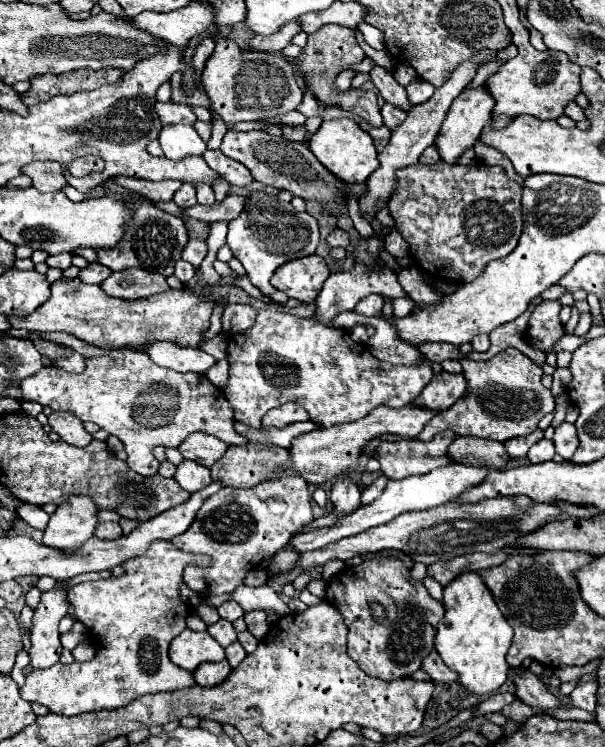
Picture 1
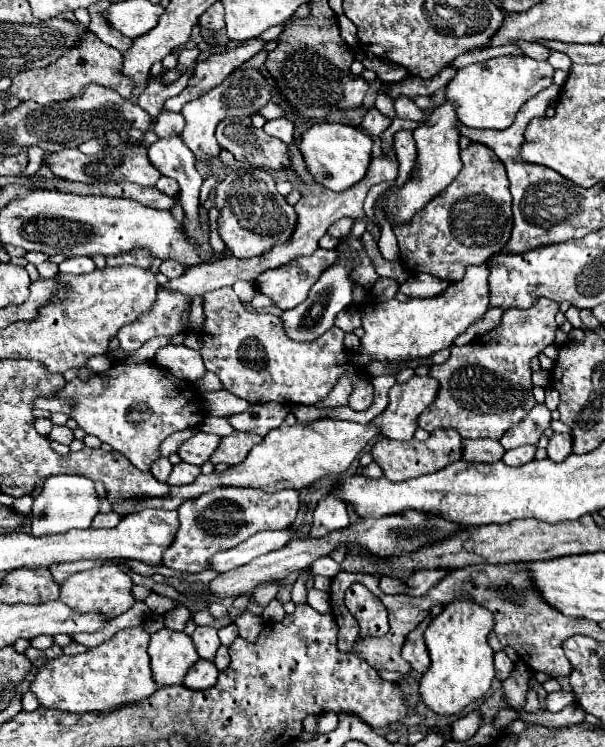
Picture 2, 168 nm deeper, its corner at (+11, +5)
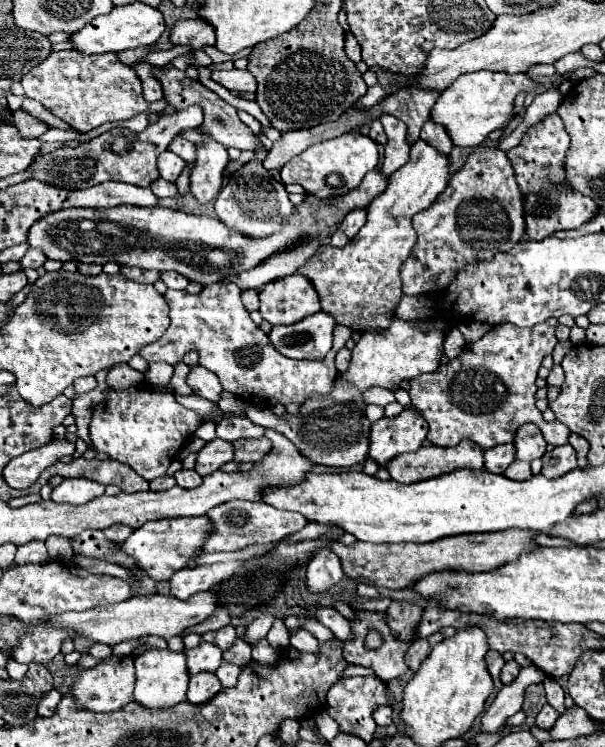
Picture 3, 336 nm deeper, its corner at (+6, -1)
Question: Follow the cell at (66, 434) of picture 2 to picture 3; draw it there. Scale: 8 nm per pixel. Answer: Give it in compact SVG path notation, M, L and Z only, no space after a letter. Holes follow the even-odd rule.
M52 439L44 447L38 447L34 451L22 453L20 457L12 459L4 469L4 479L14 489L26 489L38 479L38 475L46 467L58 463L62 457L72 453L74 453L74 443L70 443L68 439Z

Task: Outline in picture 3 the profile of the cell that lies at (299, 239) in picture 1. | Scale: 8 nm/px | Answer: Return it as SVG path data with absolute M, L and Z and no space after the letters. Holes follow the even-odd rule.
M250 161L244 167L230 177L226 187L222 187L222 191L214 201L214 209L216 209L216 215L228 227L236 227L250 237L266 237L282 227L284 219L292 215L294 205L290 203L284 185L274 181L270 173L262 167L262 163L254 163L252 167L252 161Z

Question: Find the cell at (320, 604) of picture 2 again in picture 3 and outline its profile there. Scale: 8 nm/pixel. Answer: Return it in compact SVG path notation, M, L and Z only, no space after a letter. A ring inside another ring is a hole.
M320 607L316 609L316 619L326 625L340 641L350 641L352 639L352 629L350 623L336 611L330 607Z

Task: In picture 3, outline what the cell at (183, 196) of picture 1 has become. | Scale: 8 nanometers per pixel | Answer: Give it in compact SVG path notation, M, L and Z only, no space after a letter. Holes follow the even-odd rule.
M156 179L154 183L150 183L150 189L154 191L154 195L158 197L174 197L178 191L176 191L176 185L170 183L170 181L164 181L164 179Z

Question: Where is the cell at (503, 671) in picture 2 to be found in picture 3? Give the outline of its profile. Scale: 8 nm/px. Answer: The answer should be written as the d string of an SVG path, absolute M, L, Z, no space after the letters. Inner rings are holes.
M496 651L486 653L486 667L488 667L488 673L492 675L492 679L496 679L500 675L502 665L504 665L504 659L500 657L500 653L496 653Z

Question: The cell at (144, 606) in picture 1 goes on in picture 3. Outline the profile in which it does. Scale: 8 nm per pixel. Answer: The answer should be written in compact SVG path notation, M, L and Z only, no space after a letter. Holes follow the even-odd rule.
M108 657L102 665L82 671L70 695L76 697L76 703L80 707L86 707L88 711L94 711L94 713L106 713L106 711L116 711L134 701L132 699L134 683L136 683L136 675L134 675L132 657Z

